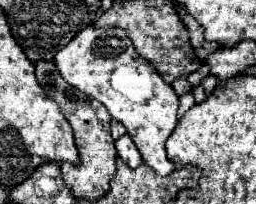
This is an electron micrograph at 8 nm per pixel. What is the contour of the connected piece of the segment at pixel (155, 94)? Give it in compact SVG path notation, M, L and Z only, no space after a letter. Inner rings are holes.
M89 24L55 54L55 64L65 82L99 100L115 120L123 122L145 164L163 176L175 170L175 164L169 162L165 154L165 140L177 124L177 94L173 86L159 76L153 64L137 54L125 30Z

